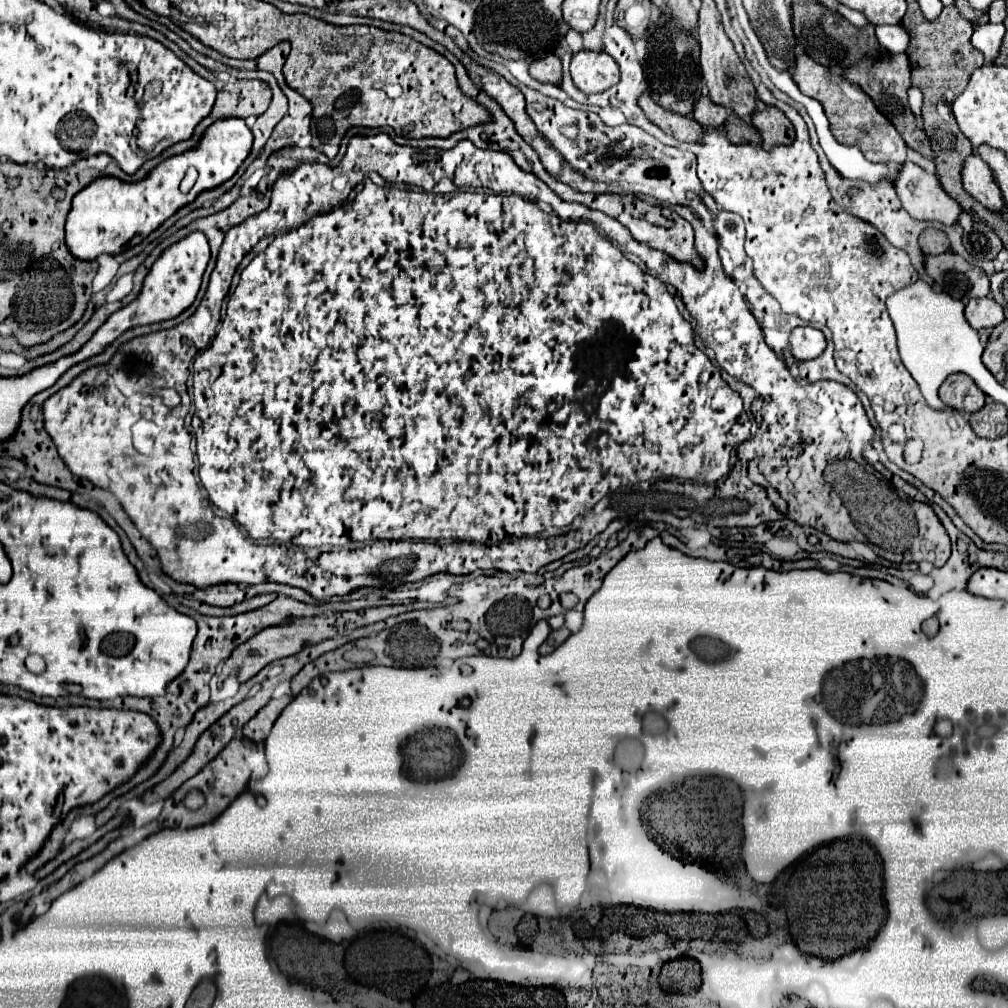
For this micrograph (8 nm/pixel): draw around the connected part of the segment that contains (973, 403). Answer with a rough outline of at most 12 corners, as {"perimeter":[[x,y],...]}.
{"perimeter":[[950,374],[940,400],[954,410],[978,412],[984,392],[966,374]]}

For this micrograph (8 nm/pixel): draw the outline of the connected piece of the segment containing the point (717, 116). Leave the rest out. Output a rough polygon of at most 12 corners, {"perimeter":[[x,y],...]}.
{"perimeter":[[708,96],[694,104],[692,118],[704,126],[722,126],[730,110]]}

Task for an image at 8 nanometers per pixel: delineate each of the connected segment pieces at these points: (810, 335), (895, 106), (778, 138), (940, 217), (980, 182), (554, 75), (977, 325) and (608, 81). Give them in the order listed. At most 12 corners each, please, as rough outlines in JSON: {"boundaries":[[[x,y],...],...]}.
{"boundaries":[[[810,325],[795,328],[789,338],[792,357],[818,357],[824,334]],[[864,58],[844,76],[872,98],[904,142],[934,160],[906,104],[910,62]],[[776,106],[750,118],[764,150],[792,142],[794,128]],[[914,162],[894,190],[916,220],[954,224],[960,206]],[[978,154],[962,168],[964,190],[994,214],[1006,202]],[[554,54],[532,62],[532,78],[560,86],[562,62]],[[972,298],[966,320],[974,330],[994,328],[1004,310],[994,298]],[[604,52],[574,54],[570,74],[584,94],[620,82],[618,64]]]}

